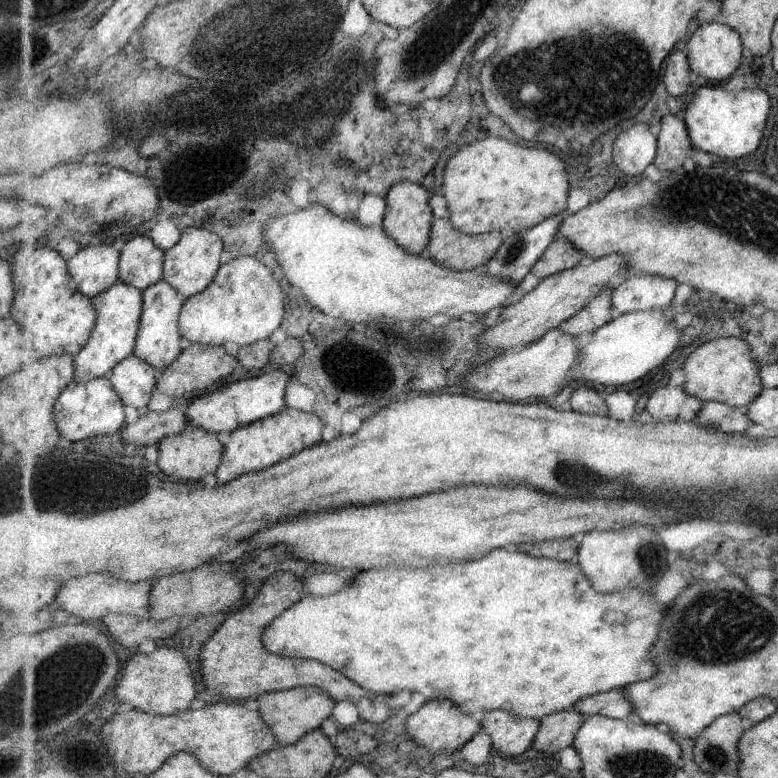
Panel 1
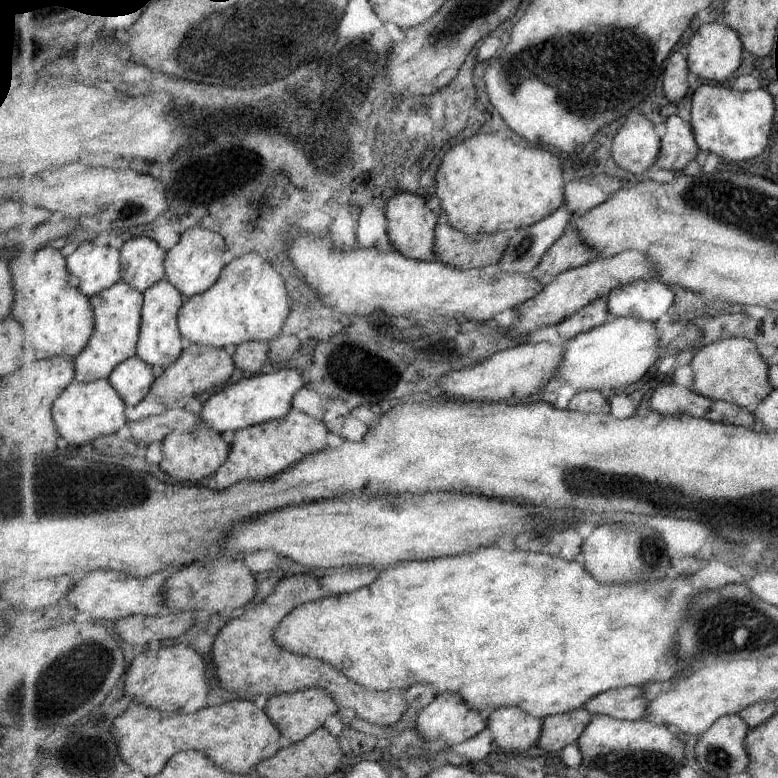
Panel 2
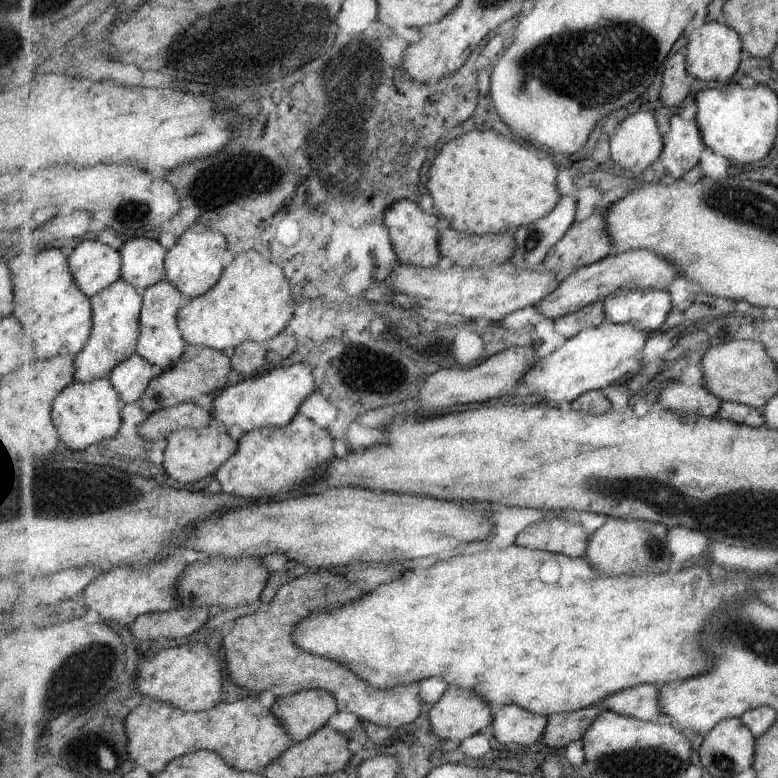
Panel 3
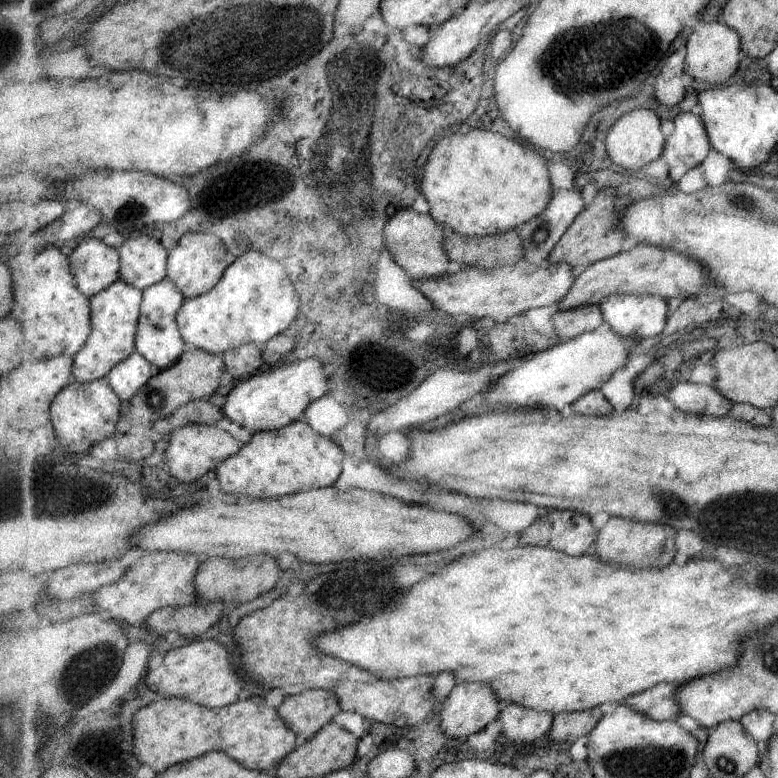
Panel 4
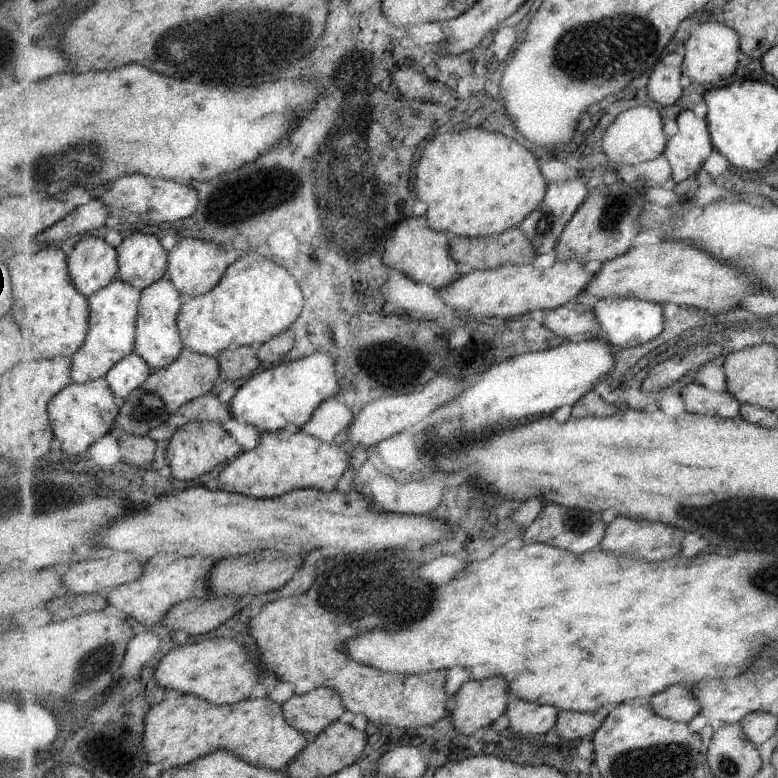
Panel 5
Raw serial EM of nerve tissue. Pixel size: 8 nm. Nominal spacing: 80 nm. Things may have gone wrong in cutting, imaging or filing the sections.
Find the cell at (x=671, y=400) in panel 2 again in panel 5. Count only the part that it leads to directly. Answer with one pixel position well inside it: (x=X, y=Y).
(x=698, y=399)

